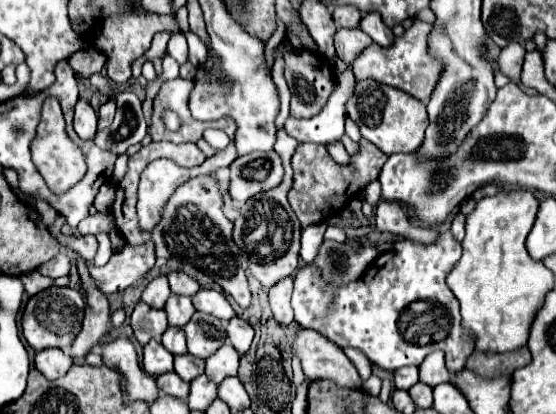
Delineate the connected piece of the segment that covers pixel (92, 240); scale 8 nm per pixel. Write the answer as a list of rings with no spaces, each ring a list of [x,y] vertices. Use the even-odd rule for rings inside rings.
[[[58,233],[58,235],[52,235],[60,245],[66,245],[70,247],[76,255],[80,255],[82,259],[86,261],[92,261],[94,255],[96,255],[96,249],[98,249],[98,241],[94,235],[88,235],[84,237],[84,241],[78,241],[78,237],[68,237],[64,233]]]

